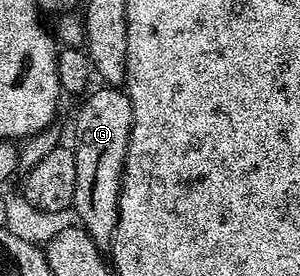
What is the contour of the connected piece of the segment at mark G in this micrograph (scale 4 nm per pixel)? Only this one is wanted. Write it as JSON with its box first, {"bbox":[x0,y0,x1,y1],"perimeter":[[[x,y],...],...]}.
{"bbox":[72,84,134,248],"perimeter":[[[109,84],[101,87],[103,90],[97,88],[91,89],[89,93],[81,99],[82,107],[78,110],[78,115],[74,118],[74,134],[78,137],[78,146],[73,147],[74,159],[76,160],[76,192],[74,193],[74,204],[72,207],[73,213],[78,213],[77,221],[80,223],[82,229],[90,233],[90,239],[95,242],[100,248],[109,247],[114,233],[116,232],[116,224],[118,223],[118,197],[122,191],[122,169],[126,166],[126,153],[128,152],[128,144],[130,143],[130,129],[134,123],[132,116],[132,104],[130,97],[126,95],[125,89],[115,88]]]}

